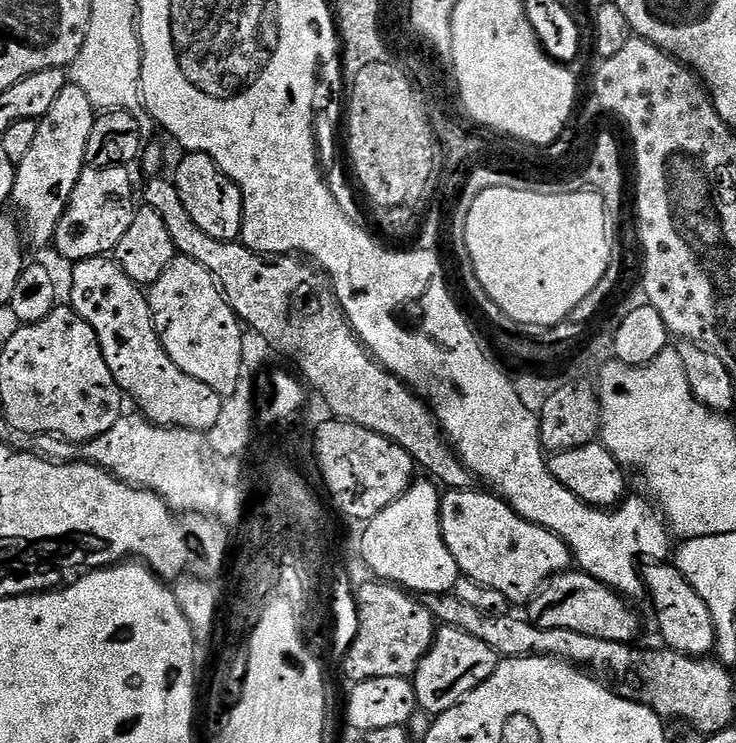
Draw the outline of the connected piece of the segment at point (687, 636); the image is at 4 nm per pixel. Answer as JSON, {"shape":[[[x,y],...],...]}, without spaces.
{"shape":[[[648,562],[643,565],[644,591],[647,599],[652,599],[656,611],[656,622],[660,626],[660,636],[665,649],[680,652],[683,656],[708,658],[717,651],[718,637],[716,623],[702,598],[682,578],[682,574],[672,562]]]}

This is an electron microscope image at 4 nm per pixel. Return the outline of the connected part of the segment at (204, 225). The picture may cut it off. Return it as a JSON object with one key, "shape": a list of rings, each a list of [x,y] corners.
{"shape":[[[190,152],[181,157],[174,179],[178,194],[182,194],[182,206],[186,206],[186,214],[190,214],[195,224],[210,234],[210,238],[225,242],[239,241],[244,221],[244,196],[240,188],[218,167],[214,158],[201,152]]]}

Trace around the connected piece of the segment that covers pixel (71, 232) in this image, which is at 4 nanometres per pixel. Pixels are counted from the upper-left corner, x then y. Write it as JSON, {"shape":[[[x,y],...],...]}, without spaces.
{"shape":[[[85,167],[60,219],[54,241],[54,248],[69,262],[115,253],[118,242],[122,242],[126,230],[130,230],[138,207],[138,192],[132,189],[132,176],[128,172],[131,171],[127,167]]]}

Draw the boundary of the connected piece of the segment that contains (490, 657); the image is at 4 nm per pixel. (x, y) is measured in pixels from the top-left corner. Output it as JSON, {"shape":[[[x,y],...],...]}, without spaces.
{"shape":[[[441,627],[432,640],[432,648],[424,655],[422,662],[416,667],[416,675],[411,677],[412,685],[416,691],[416,703],[423,711],[429,714],[439,714],[453,708],[459,700],[464,700],[479,684],[486,682],[494,674],[498,657],[486,642],[478,642],[474,634],[466,634],[466,630]]]}

